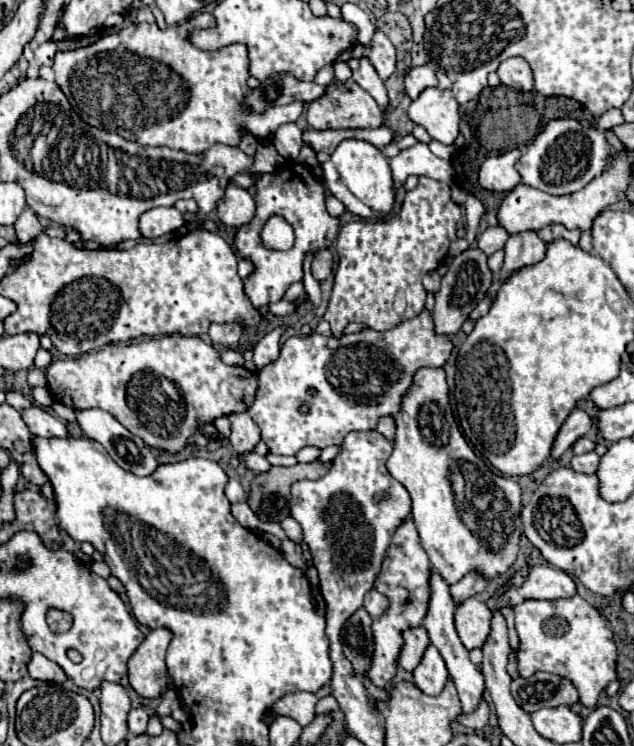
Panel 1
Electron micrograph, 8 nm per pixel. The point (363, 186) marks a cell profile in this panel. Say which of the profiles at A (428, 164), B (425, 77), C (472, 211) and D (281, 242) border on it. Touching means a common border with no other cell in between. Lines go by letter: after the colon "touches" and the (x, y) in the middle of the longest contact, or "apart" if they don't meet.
A: touches (392, 175)
B: apart
C: apart
D: apart

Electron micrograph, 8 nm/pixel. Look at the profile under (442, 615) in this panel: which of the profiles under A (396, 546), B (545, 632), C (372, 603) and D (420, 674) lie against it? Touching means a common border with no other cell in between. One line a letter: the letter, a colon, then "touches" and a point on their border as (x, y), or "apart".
A: touches (429, 599)
B: apart
C: apart
D: touches (442, 659)

